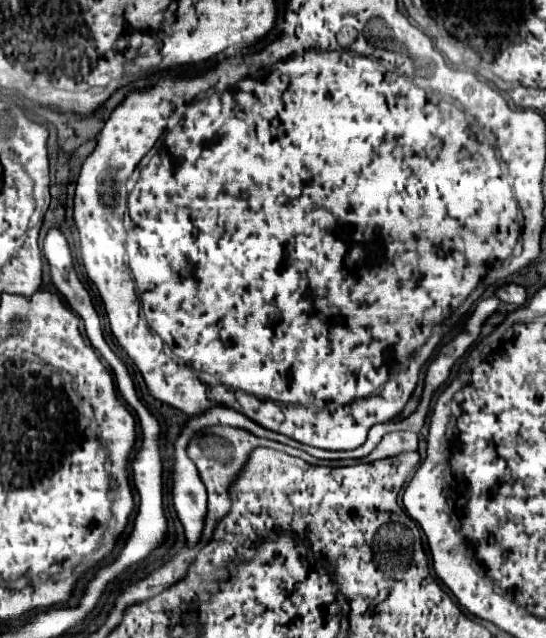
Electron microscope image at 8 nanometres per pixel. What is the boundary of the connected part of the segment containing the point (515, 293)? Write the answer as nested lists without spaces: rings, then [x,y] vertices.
[[[505,283],[505,285],[501,285],[501,287],[499,287],[497,297],[499,297],[503,303],[523,305],[523,303],[527,301],[527,291],[525,291],[525,287],[521,287],[521,285],[515,285],[515,283]]]

